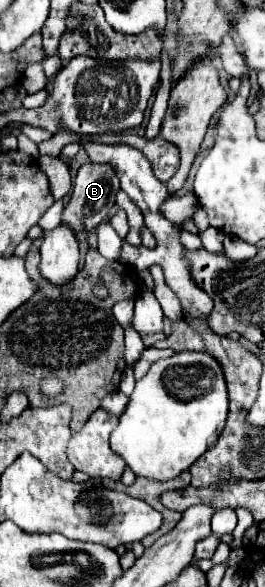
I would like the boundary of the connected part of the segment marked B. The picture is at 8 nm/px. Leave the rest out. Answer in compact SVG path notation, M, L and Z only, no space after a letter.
M86 163L78 169L70 201L62 213L62 223L70 225L74 231L90 231L92 227L106 221L108 211L116 205L116 193L120 191L120 179L116 169L108 163Z

